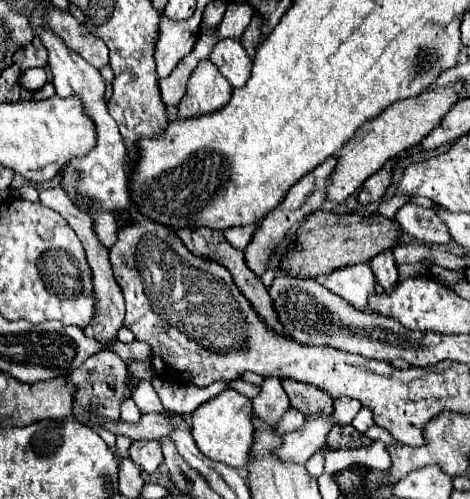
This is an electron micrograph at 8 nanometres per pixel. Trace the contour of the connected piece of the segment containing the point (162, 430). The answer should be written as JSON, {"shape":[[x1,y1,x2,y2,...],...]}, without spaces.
{"shape":[[142,415,136,425,124,423,124,421,110,421,102,423,106,429,110,429,114,435,122,433,130,437,132,441,136,439,166,439,172,433,172,415]]}

